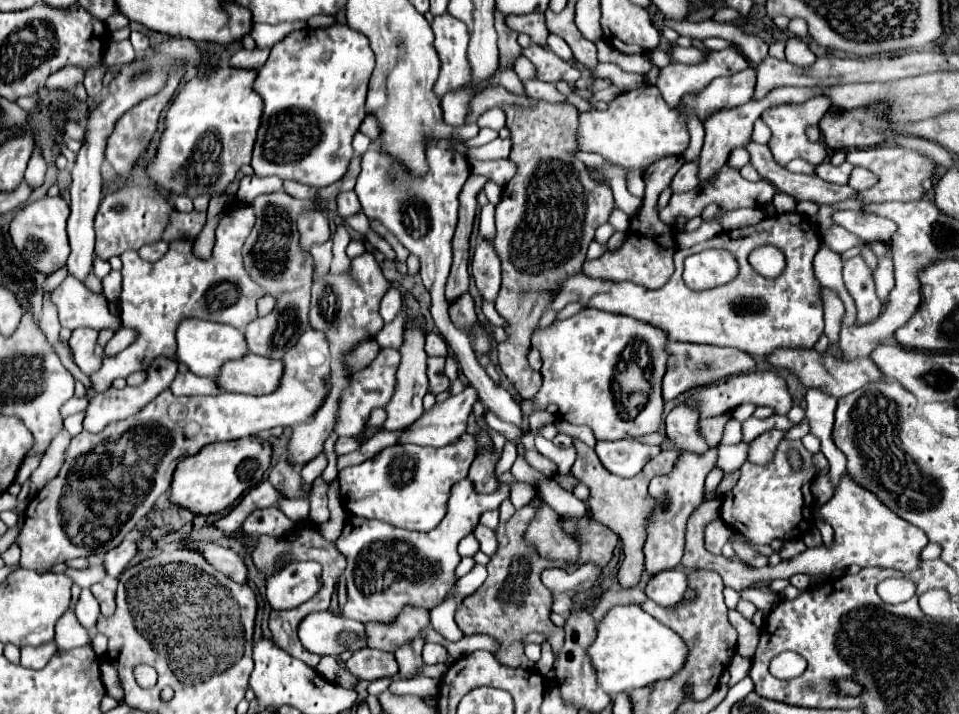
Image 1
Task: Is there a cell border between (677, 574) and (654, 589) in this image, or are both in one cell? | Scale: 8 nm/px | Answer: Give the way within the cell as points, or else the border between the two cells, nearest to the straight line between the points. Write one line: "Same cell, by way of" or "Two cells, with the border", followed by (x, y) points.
Same cell, by way of (670, 590)

